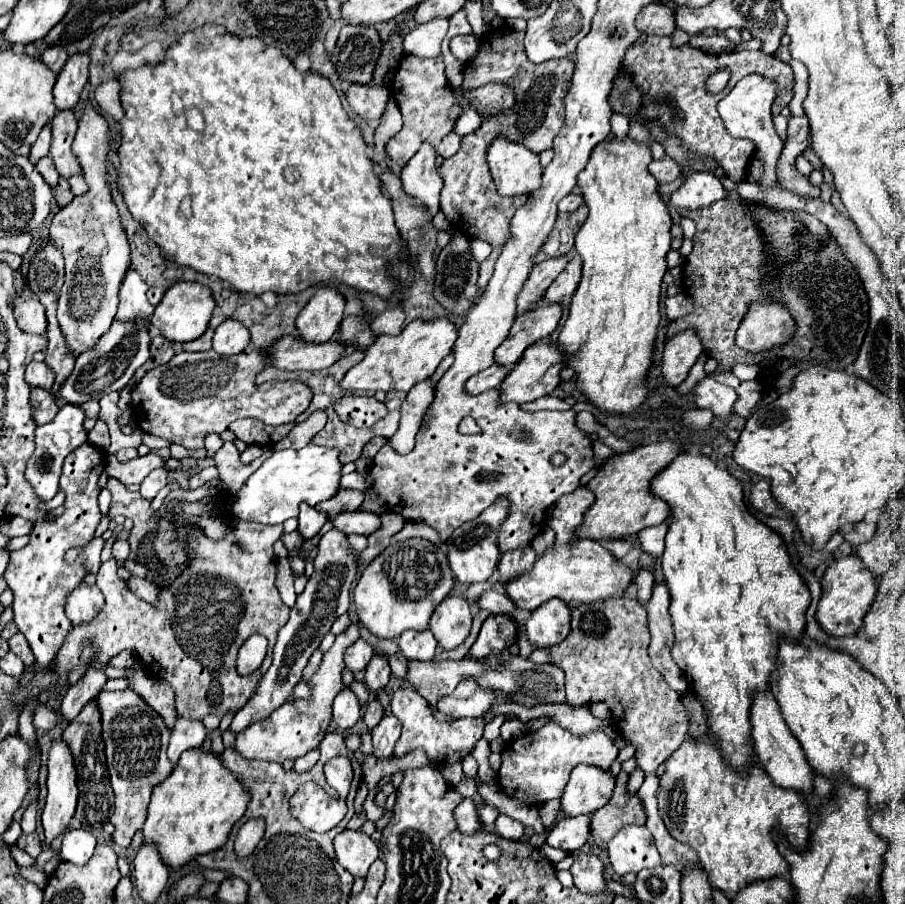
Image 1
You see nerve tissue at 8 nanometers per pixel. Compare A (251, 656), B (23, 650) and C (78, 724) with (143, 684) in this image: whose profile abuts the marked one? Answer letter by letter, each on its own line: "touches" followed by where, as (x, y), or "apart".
A: apart
B: apart
C: apart

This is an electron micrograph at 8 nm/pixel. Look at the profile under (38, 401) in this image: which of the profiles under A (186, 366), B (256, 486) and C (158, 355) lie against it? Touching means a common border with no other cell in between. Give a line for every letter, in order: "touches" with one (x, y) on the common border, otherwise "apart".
A: apart
B: apart
C: apart

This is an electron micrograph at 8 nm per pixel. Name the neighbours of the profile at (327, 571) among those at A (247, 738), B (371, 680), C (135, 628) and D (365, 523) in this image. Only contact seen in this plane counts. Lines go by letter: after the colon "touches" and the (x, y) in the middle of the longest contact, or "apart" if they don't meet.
A: touches (262, 720)
B: apart
C: touches (270, 662)
D: touches (340, 530)

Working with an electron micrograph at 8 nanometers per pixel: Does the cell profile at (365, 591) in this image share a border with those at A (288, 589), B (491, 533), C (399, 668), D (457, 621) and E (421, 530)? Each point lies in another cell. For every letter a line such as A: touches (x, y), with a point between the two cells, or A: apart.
A: apart
B: touches (449, 564)
C: touches (403, 656)
D: touches (431, 616)
E: touches (418, 537)

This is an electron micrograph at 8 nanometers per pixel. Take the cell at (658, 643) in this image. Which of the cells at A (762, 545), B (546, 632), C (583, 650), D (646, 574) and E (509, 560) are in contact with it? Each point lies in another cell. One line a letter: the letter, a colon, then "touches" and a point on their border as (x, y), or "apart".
A: touches (674, 638)
B: apart
C: touches (650, 659)
D: touches (651, 592)
E: apart

